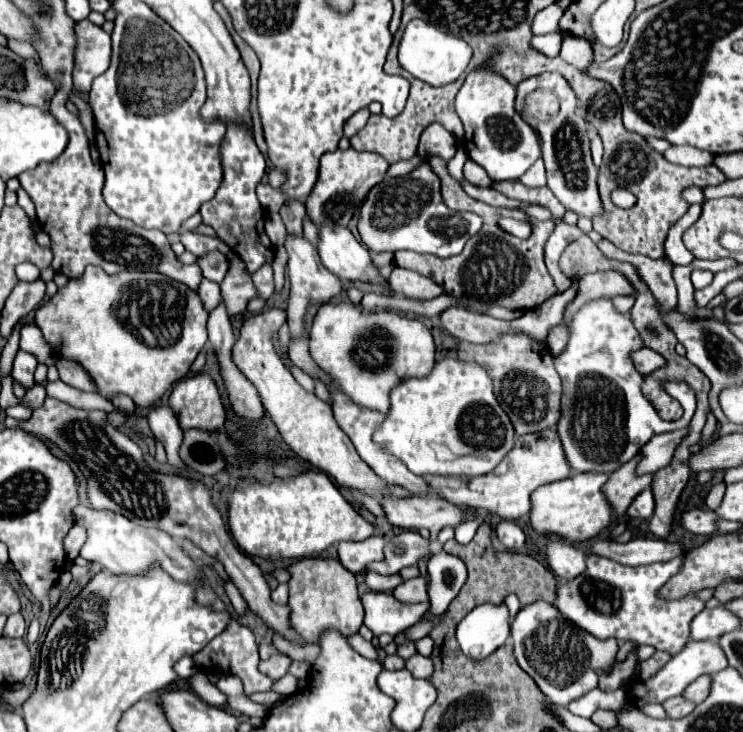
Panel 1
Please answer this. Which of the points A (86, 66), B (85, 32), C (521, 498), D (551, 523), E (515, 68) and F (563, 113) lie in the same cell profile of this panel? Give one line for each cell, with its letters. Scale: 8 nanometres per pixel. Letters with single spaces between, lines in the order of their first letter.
A B
C
D
E
F

